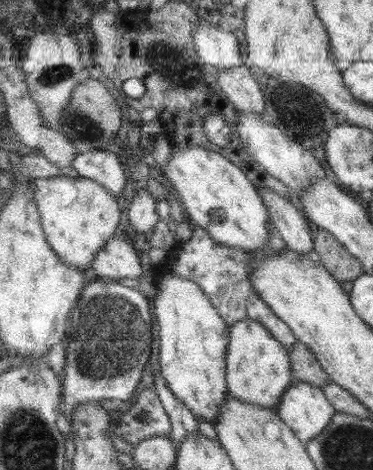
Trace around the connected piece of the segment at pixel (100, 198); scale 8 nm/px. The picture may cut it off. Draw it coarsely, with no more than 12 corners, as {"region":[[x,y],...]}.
{"region":[[93,179],[30,180],[46,239],[79,270],[120,225]]}

